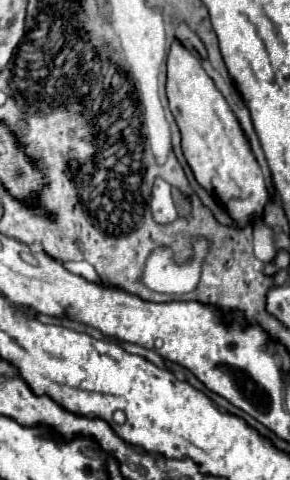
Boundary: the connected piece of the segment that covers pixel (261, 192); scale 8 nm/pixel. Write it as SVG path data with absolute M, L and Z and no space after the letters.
M173 44L167 62L167 98L171 112L181 130L183 154L197 178L197 182L221 200L237 226L253 220L269 202L269 188L265 176L251 152L251 146L231 112L223 94L215 88L201 60L183 44Z

